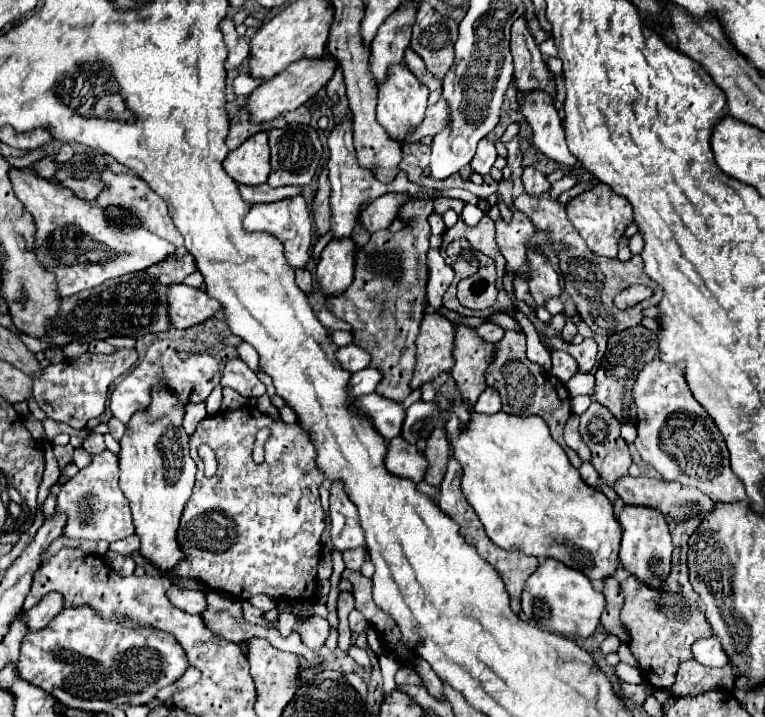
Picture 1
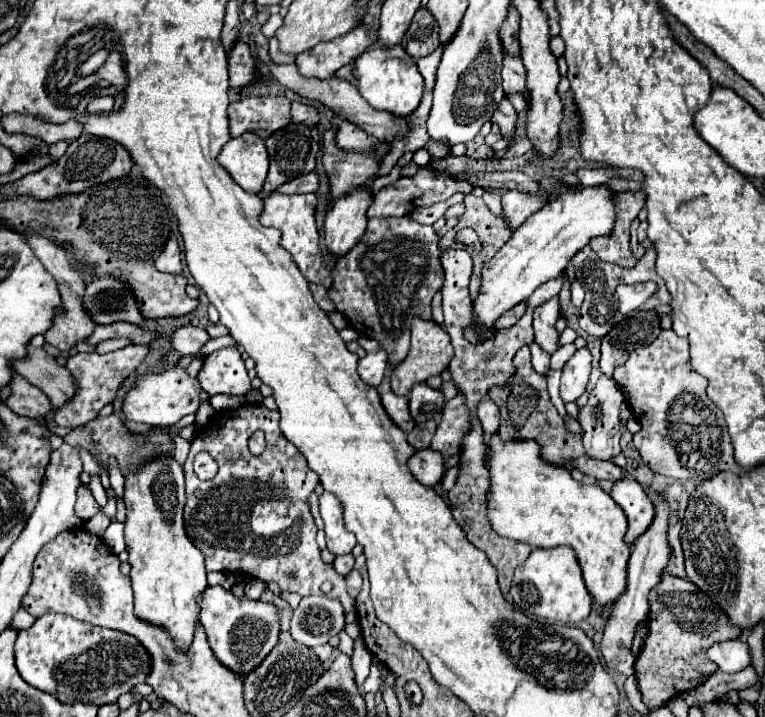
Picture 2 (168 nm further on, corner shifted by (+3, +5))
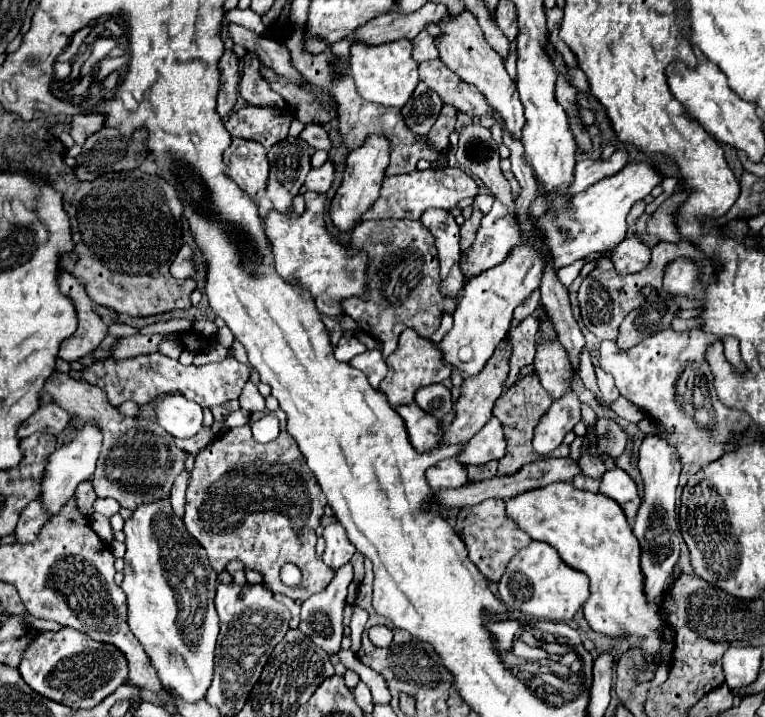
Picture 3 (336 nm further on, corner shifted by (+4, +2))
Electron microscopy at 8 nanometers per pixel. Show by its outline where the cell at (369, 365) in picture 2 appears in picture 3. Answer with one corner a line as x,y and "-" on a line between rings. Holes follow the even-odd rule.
378,349
364,351
362,355
354,357
350,361
350,365
360,369
368,377
368,381
370,381
370,385
374,389
378,389
380,381
386,377
386,361
384,361
384,357
382,357
382,353

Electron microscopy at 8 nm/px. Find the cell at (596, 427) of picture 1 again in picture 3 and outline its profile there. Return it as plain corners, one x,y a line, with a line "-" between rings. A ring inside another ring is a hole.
596,367
596,379
598,379
598,389
602,395
602,407
610,407
610,403
614,403
618,399
618,389
614,385
614,377
610,377
606,371
602,371
600,367

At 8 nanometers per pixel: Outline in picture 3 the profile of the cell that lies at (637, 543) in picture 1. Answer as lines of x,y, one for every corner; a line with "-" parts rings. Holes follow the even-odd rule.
618,467
606,471
602,481
600,481
600,493
604,493
610,499
614,499
622,507
628,523
630,525
634,523
642,499
638,495
636,483
630,479
630,475
626,471
622,471

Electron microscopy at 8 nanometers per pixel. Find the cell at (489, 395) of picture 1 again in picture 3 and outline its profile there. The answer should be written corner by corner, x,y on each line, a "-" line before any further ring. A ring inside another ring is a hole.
492,417
478,433
470,439
470,445
458,457
460,463
466,465
484,465
492,459
502,459
506,453
506,441
502,433
502,425
496,417

